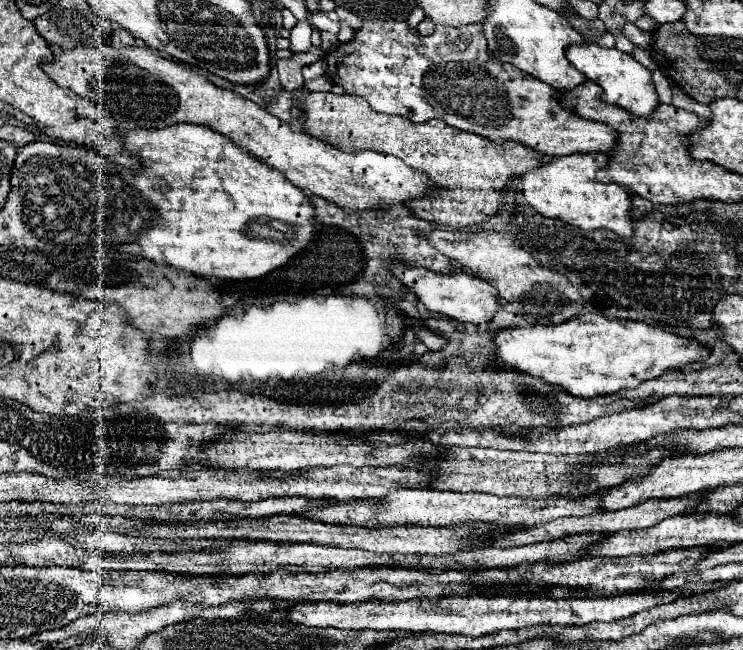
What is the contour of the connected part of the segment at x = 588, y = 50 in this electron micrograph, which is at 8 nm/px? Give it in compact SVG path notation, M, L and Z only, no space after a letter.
M594 42L588 44L572 44L566 50L566 58L592 82L596 82L604 94L600 100L606 104L616 104L630 114L636 116L650 116L650 112L658 106L658 94L652 84L650 70L646 70L640 62L636 62L630 54L620 52L616 48L602 48Z

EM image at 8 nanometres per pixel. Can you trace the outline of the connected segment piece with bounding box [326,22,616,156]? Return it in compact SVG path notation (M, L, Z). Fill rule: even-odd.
M404 22L364 24L360 30L354 32L352 40L326 54L326 64L326 78L330 78L336 86L344 88L348 94L360 94L376 112L400 114L412 122L428 122L432 118L438 118L458 130L480 134L492 142L514 140L548 156L568 156L576 152L608 154L612 152L616 142L616 132L612 132L608 126L584 120L564 110L558 102L558 92L552 86L534 80L518 68L512 68L512 64L496 60L486 48L480 22L456 28L436 28L430 36L416 34L416 30L408 28Z

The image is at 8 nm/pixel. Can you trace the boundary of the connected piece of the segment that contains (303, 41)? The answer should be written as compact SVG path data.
M298 22L298 24L290 30L290 42L296 42L296 52L306 52L306 50L310 50L310 46L312 46L310 34L312 34L312 26L310 26L308 22Z

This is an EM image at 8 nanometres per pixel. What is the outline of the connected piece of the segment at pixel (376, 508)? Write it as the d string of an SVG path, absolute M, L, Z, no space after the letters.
M400 488L390 492L380 500L364 498L364 500L332 500L332 506L326 508L312 508L302 512L302 518L328 522L328 524L352 524L352 526L366 526L366 528L384 528L384 526L400 526L400 524L414 524L414 526L452 526L452 524L512 524L512 526L536 526L560 516L582 516L588 512L598 512L596 504L572 504L572 500L552 500L548 498L498 498L494 494L452 494L440 492L430 488Z

